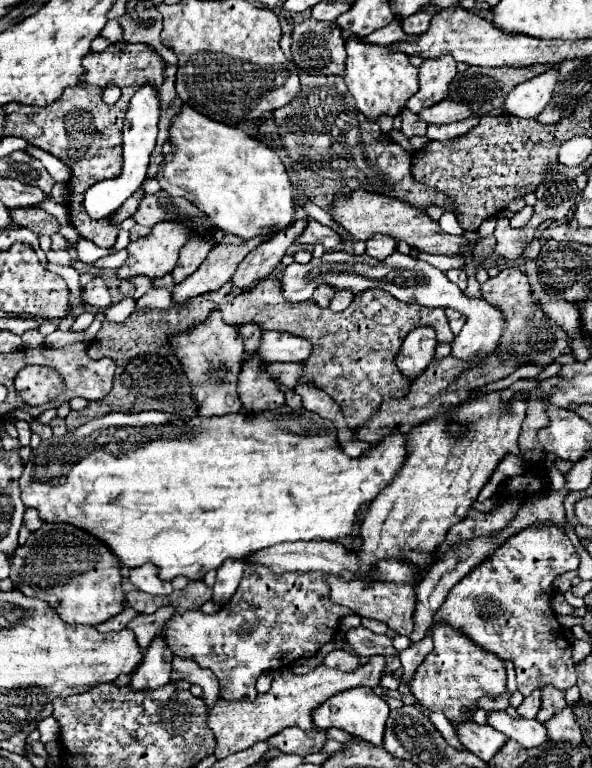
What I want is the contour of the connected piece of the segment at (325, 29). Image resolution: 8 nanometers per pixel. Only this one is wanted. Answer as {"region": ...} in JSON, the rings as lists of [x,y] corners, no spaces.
{"region":[[[308,18],[292,32],[292,56],[300,70],[312,76],[344,76],[346,50],[340,26]]]}

